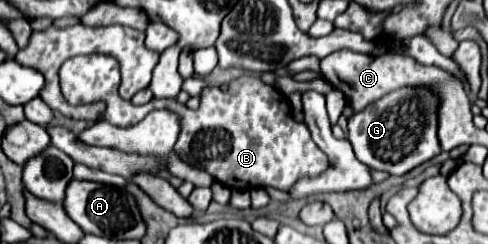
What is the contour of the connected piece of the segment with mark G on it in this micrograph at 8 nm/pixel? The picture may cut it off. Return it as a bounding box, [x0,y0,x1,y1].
[348,88,440,176]

